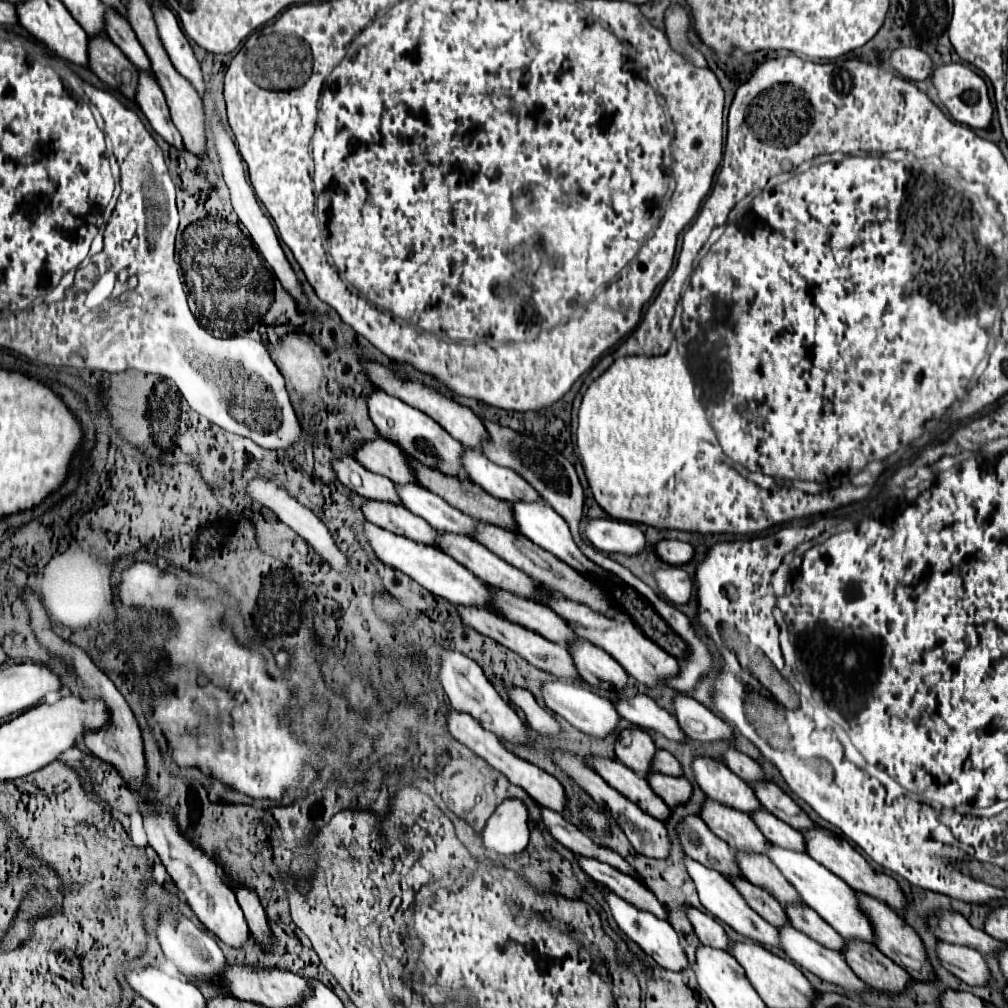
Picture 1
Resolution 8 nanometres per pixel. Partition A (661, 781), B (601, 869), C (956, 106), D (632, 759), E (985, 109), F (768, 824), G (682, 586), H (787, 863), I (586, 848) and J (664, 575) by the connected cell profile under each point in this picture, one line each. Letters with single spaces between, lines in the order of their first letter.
A
B
C E
D
F
G J
H
I

